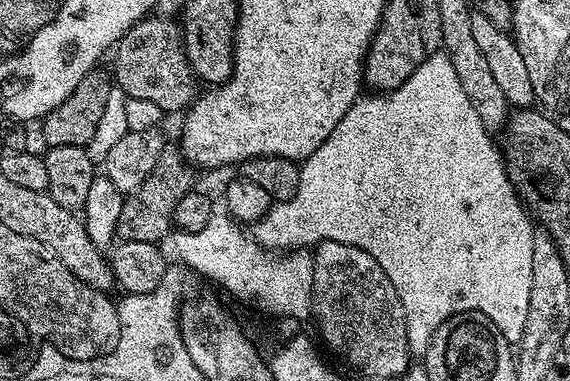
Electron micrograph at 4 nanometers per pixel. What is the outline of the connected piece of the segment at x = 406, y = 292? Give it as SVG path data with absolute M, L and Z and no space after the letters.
M438 50L428 56L417 67L415 74L394 92L358 96L351 110L343 114L343 122L339 122L339 126L331 130L331 138L327 138L327 142L323 142L323 146L319 146L319 150L301 164L301 181L296 194L289 200L274 203L271 211L252 225L251 235L266 250L297 250L297 258L299 250L309 246L305 244L316 246L325 240L365 250L379 262L399 294L403 310L406 311L409 350L414 357L424 357L435 330L439 330L443 322L447 322L452 316L458 316L460 312L482 312L499 329L503 338L511 342L520 341L527 322L527 308L531 302L535 224L505 173L505 161L498 145L497 148L493 145L493 140L494 137L485 129L483 122L479 122L479 114L475 114L475 106L471 106L471 98L467 98L467 90L463 90L463 82L459 82L459 74L455 74L451 58L444 51Z

